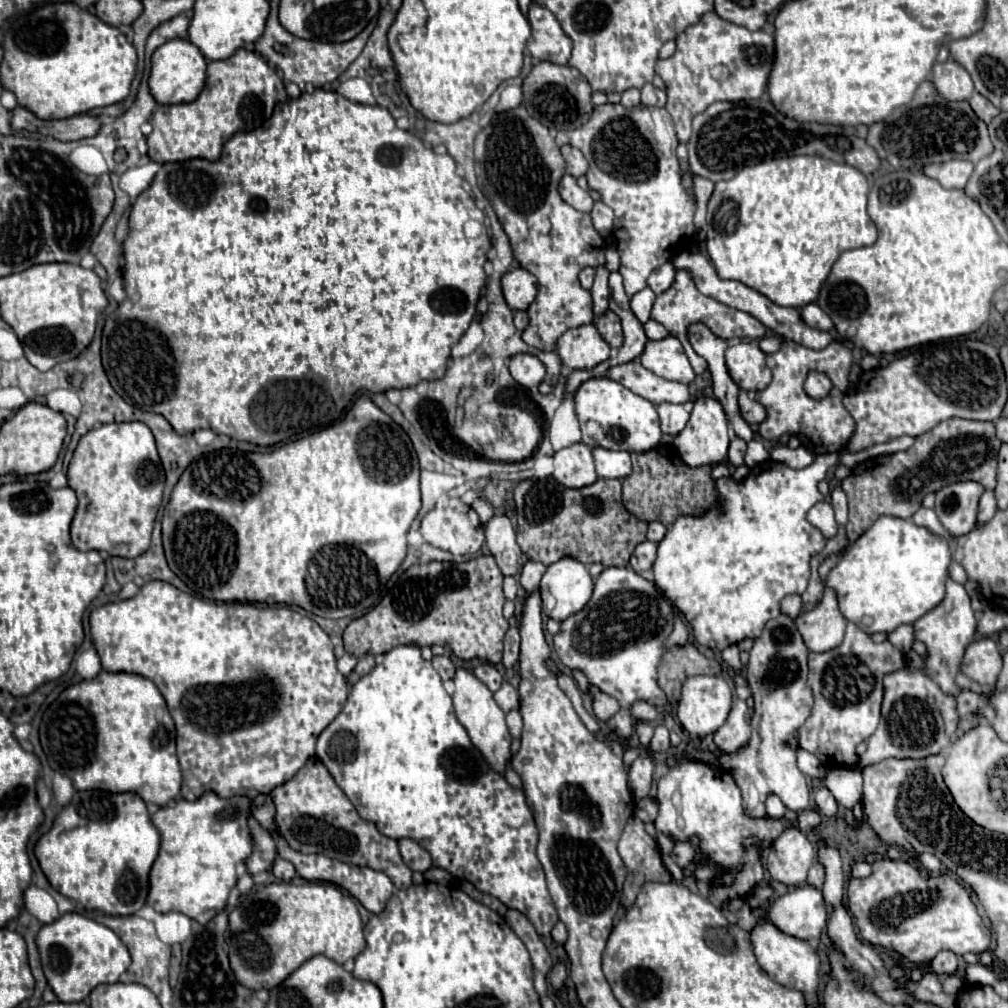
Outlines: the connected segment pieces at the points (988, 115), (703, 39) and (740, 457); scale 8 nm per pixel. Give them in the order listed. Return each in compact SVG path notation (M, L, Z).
M974 93L974 95L972 95L970 105L972 105L974 113L976 113L984 123L990 123L990 119L994 119L994 117L1000 113L1000 109L996 109L996 107L994 107L986 97L982 97L980 93Z
M706 13L696 25L686 27L676 37L676 53L656 61L656 73L666 83L666 111L676 125L680 143L690 139L692 117L716 101L758 99L766 93L768 77L774 65L774 37L766 31L748 31L746 27L724 21L716 13Z
M732 437L730 449L728 449L728 461L734 467L740 467L744 463L744 453L746 453L746 441L742 441L738 437Z

